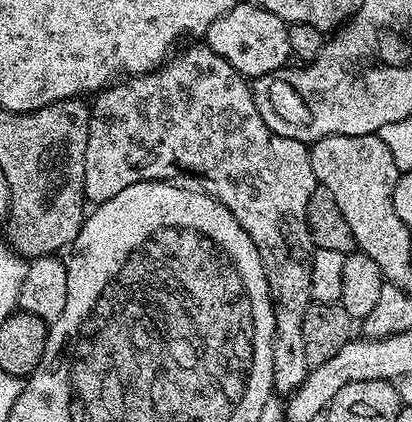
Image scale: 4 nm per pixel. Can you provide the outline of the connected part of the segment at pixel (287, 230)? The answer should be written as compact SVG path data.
M202 43L195 44L192 48L187 48L183 53L172 55L170 59L154 68L151 72L141 72L138 74L128 75L118 82L106 87L102 92L94 97L90 105L91 125L89 126L89 142L85 146L85 190L84 197L92 205L105 202L113 198L113 194L121 194L125 186L133 186L138 180L164 180L167 184L176 184L182 188L188 188L194 192L204 192L207 196L213 197L237 222L241 222L241 230L253 238L253 246L257 246L257 254L261 254L263 269L267 275L267 285L271 291L271 308L275 311L275 337L273 338L273 382L275 383L274 391L283 395L283 398L290 397L292 392L305 382L309 365L305 358L305 338L301 338L301 322L305 318L305 310L311 305L311 254L313 245L311 243L311 231L307 225L307 207L310 198L314 194L317 181L313 174L311 165L311 150L308 145L302 144L300 140L285 138L269 128L261 118L257 106L253 102L251 85L248 77L243 76L232 64L225 62L221 54L217 54L211 48L204 46Z

